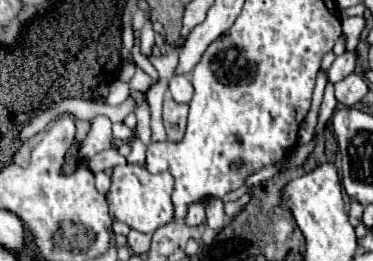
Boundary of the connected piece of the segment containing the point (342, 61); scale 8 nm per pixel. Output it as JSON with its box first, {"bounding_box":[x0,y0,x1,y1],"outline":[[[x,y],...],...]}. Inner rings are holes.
{"bounding_box":[329,51,357,81],"outline":[[[345,51],[343,55],[339,55],[331,69],[329,69],[329,81],[341,81],[343,77],[351,75],[357,67],[357,53],[355,51]]]}

